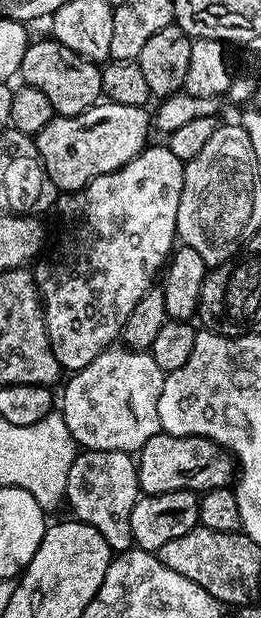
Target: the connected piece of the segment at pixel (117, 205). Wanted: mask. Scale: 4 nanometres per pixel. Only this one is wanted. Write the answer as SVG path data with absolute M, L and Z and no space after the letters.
M152 144L122 168L118 168L106 176L98 176L94 180L90 180L90 184L86 184L81 190L64 192L57 197L54 214L60 217L60 235L57 236L56 243L52 246L52 251L50 251L51 246L47 251L47 254L49 253L48 259L45 262L37 261L35 263L34 273L36 275L36 287L40 290L40 297L44 307L44 323L48 329L48 339L58 364L65 371L75 372L86 368L86 364L90 364L90 360L97 358L103 350L109 349L115 343L112 342L115 338L117 341L121 337L126 324L126 316L130 316L130 312L134 312L134 304L138 304L138 300L142 300L144 293L152 287L157 281L158 275L165 269L174 249L174 243L177 241L178 200L182 200L183 179L184 163L181 162L180 158L174 156L174 152L170 152L167 145L160 144L160 146L155 146L155 144Z

